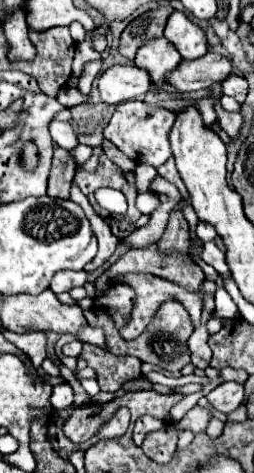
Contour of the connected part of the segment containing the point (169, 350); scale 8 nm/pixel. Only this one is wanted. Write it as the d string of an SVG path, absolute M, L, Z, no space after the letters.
M166 301L166 303L158 309L154 321L146 327L146 331L144 331L140 337L132 339L132 341L126 341L126 339L120 337L120 333L114 329L112 317L110 317L104 309L92 307L92 309L84 311L84 317L88 319L90 325L104 329L104 333L106 333L106 349L108 349L110 353L114 353L114 355L134 355L134 357L138 357L138 359L144 361L144 363L158 365L158 367L162 367L162 369L166 369L166 371L172 371L172 373L180 371L184 365L190 363L190 351L188 351L188 347L186 347L186 341L188 341L190 333L194 331L194 325L192 325L186 309L184 309L178 301Z

